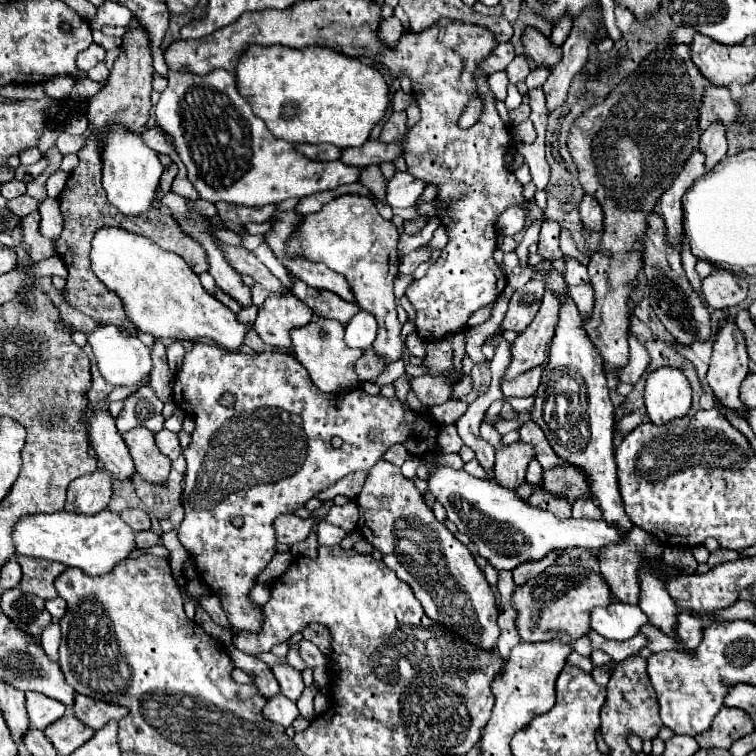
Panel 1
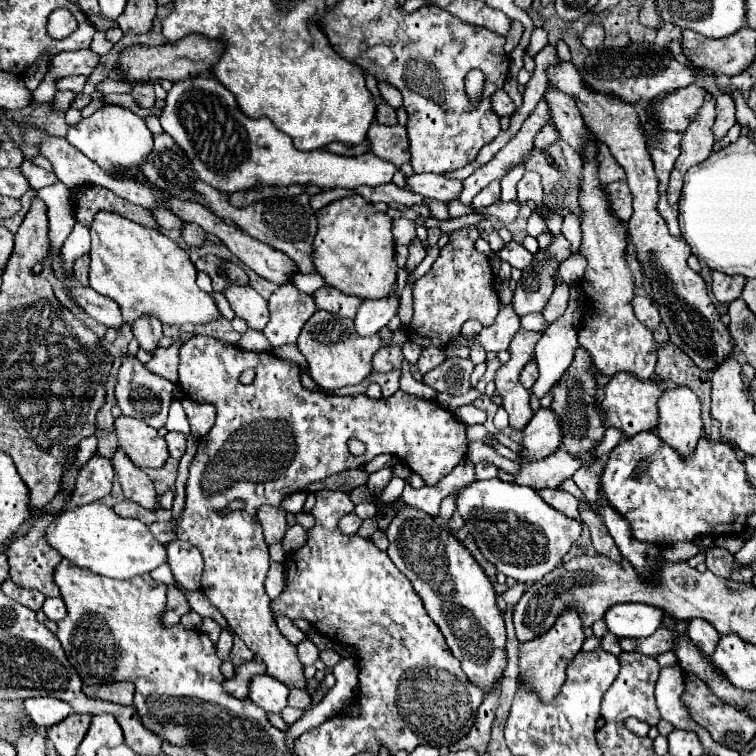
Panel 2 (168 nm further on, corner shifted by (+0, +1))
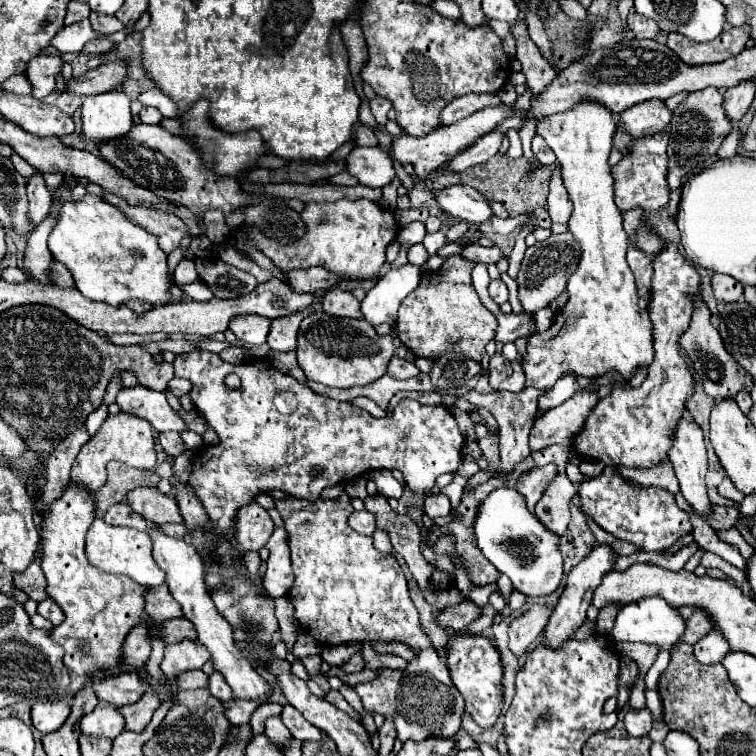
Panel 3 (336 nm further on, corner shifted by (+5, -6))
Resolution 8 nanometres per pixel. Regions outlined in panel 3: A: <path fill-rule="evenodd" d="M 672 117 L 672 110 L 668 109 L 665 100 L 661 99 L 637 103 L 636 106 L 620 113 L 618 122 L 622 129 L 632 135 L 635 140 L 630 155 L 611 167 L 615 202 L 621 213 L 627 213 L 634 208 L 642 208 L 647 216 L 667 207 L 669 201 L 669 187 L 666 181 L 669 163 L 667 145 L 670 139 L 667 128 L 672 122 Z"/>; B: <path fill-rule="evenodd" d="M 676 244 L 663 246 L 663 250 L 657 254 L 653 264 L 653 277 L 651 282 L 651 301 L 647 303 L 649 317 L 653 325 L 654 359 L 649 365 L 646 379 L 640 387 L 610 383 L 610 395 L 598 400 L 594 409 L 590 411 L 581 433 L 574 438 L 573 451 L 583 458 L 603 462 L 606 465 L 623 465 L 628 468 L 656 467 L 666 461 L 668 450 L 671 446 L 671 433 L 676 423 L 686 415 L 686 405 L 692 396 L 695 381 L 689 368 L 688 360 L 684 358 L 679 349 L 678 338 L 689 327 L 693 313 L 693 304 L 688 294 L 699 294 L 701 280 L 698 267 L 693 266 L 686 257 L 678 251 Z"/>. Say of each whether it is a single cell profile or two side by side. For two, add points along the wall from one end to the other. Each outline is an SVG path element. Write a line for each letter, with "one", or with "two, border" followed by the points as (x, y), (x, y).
A: two, border (666, 131), (638, 137), (635, 140)
B: one

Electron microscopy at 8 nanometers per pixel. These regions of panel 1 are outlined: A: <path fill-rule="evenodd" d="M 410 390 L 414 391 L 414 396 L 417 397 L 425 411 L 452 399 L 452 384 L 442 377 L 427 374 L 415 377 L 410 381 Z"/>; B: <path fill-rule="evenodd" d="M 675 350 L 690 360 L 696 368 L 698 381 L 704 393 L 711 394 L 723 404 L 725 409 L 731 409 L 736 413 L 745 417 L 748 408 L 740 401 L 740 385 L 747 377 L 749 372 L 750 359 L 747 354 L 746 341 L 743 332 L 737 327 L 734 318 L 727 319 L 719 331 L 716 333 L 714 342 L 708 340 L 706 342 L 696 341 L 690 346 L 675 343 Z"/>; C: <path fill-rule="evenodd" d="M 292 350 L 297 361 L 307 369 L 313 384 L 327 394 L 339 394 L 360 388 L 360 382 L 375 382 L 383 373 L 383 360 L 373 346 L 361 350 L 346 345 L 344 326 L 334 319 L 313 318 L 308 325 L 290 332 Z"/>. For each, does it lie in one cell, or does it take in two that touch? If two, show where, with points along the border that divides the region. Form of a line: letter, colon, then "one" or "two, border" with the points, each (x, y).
A: one
B: two, border (713, 342), (704, 381), (710, 387), (714, 396)
C: two, border (363, 350), (353, 365), (354, 373), (360, 381)

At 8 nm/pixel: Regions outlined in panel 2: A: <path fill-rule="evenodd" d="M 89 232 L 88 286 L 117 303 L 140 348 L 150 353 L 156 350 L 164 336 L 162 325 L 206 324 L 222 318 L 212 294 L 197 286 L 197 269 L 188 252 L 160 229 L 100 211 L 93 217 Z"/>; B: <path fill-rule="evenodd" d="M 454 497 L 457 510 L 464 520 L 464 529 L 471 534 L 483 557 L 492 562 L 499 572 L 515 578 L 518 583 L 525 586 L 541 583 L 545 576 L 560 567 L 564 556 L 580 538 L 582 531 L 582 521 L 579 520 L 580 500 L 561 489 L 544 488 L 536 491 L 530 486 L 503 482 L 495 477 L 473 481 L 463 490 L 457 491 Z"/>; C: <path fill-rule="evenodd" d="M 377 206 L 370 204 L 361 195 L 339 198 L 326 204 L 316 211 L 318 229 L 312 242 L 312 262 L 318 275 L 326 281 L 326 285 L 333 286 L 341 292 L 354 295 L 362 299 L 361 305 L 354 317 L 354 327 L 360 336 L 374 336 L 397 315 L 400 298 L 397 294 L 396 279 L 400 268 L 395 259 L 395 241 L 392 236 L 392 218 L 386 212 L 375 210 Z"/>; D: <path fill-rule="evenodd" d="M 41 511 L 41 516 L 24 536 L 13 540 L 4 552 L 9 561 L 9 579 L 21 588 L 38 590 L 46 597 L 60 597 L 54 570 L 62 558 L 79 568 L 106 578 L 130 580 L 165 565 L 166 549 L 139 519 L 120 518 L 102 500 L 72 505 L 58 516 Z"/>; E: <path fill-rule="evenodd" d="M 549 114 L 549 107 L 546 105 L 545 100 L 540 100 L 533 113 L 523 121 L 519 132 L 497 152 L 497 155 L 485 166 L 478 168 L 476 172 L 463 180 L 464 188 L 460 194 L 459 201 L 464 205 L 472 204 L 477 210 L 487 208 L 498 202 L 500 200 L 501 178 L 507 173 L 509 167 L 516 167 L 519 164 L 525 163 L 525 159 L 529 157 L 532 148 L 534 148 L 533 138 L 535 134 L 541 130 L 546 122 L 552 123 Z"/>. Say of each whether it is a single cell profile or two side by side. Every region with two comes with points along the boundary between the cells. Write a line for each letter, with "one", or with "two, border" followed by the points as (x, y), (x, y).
A: two, border (162, 324), (154, 315), (144, 312), (132, 325)
B: two, border (538, 491), (542, 498), (550, 505), (564, 515), (578, 520)
C: two, border (394, 290), (392, 289), (384, 296), (362, 300)
D: two, border (58, 517), (46, 528), (45, 539), (62, 557)
E: two, border (500, 179), (496, 177), (483, 187), (472, 198), (470, 201), (472, 203)

